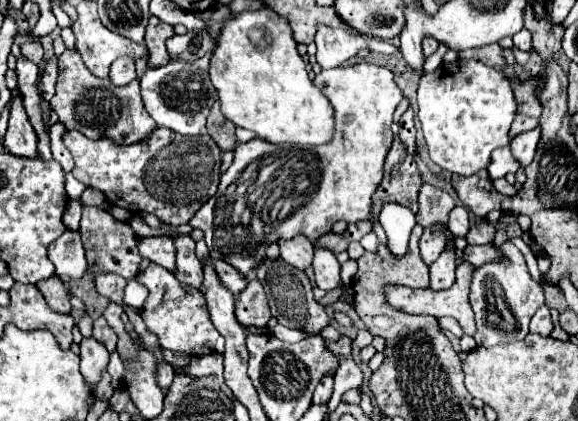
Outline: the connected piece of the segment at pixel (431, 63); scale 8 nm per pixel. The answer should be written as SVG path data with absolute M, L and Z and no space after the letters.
M439 45L439 49L431 55L431 57L427 57L427 61L425 61L425 65L423 65L423 69L425 69L425 73L429 73L429 71L435 71L441 63L443 63L443 55L447 53L447 47L443 47L443 45Z

